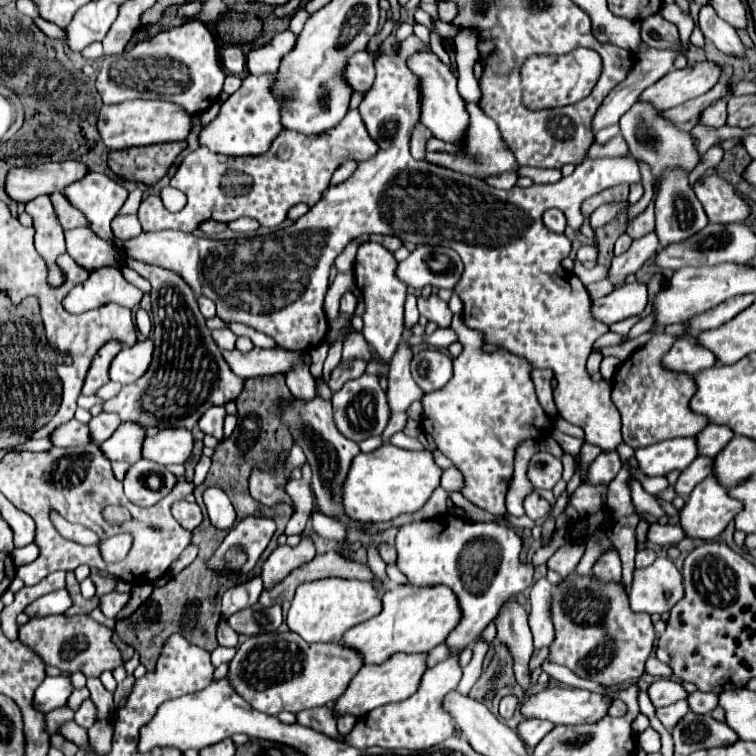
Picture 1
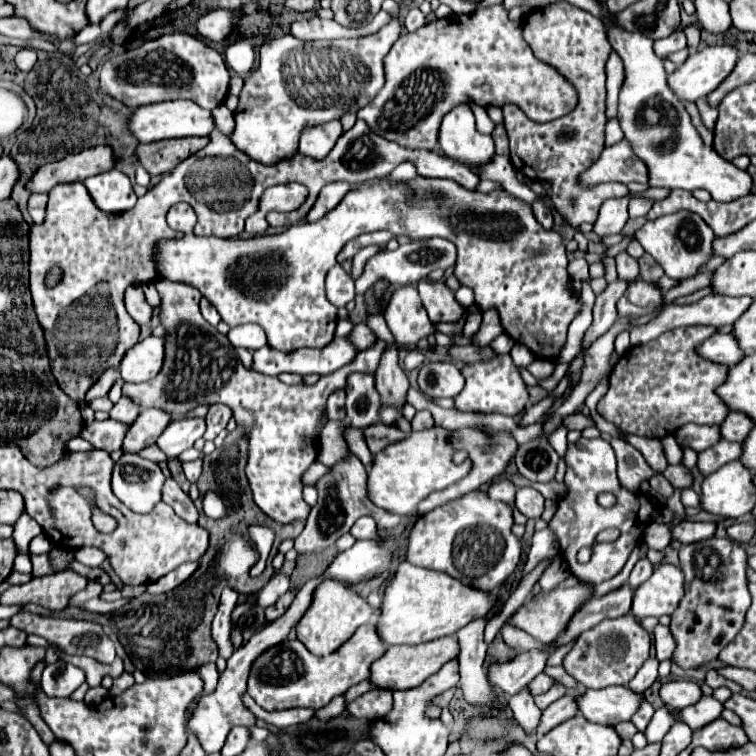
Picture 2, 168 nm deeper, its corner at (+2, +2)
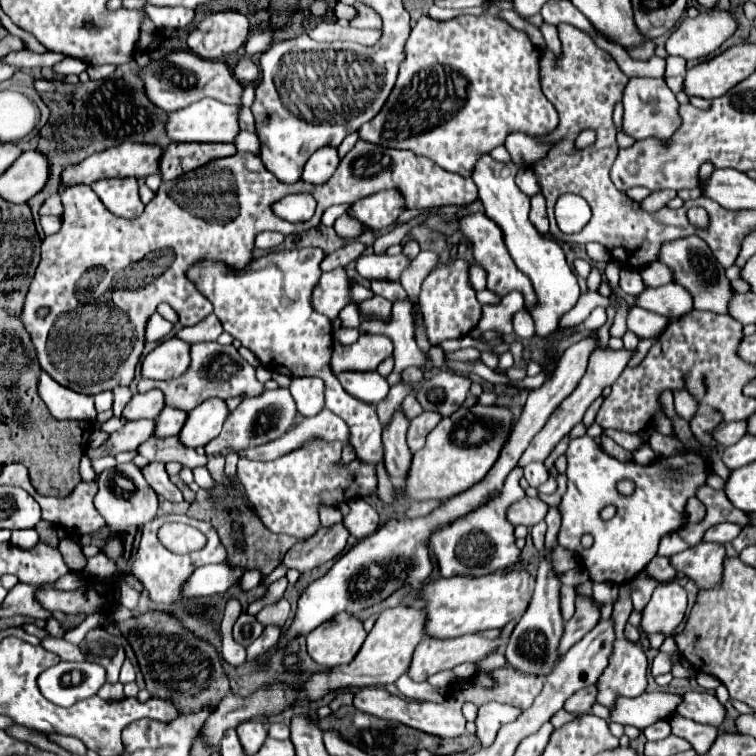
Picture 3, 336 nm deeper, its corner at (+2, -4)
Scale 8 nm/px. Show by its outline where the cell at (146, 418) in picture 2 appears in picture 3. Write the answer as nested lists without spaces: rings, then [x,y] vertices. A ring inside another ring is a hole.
[[[166,406],[162,410],[162,414],[158,416],[158,424],[156,424],[156,432],[154,436],[174,436],[178,434],[178,430],[182,430],[182,422],[186,422],[186,414],[184,410],[178,410],[178,408],[172,408],[172,406]]]

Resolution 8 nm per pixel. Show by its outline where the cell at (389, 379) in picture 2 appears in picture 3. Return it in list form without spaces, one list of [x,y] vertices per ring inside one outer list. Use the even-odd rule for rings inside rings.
[[[398,410],[394,414],[392,424],[388,428],[384,428],[384,434],[382,434],[384,464],[386,464],[390,478],[396,482],[398,488],[404,486],[406,472],[410,470],[410,462],[412,462],[412,452],[406,446],[406,430],[408,430],[408,420]]]

